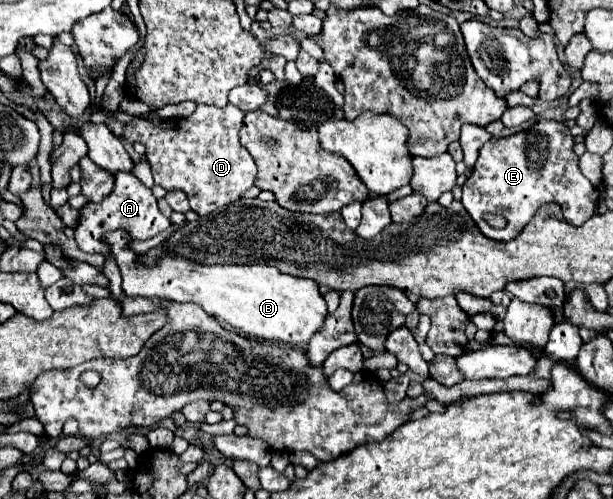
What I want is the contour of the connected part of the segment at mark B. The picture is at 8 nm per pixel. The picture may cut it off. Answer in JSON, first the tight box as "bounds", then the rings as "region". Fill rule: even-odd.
{"bounds":[106,230,328,346],"region":[[[124,230],[106,234],[106,242],[112,246],[110,252],[120,266],[122,290],[126,296],[192,302],[202,306],[210,316],[228,324],[230,328],[242,330],[246,336],[290,346],[304,346],[318,330],[322,330],[328,316],[326,300],[314,280],[282,274],[276,266],[200,266],[166,254],[154,268],[148,268],[136,266],[136,254],[128,248],[130,238]]]}

